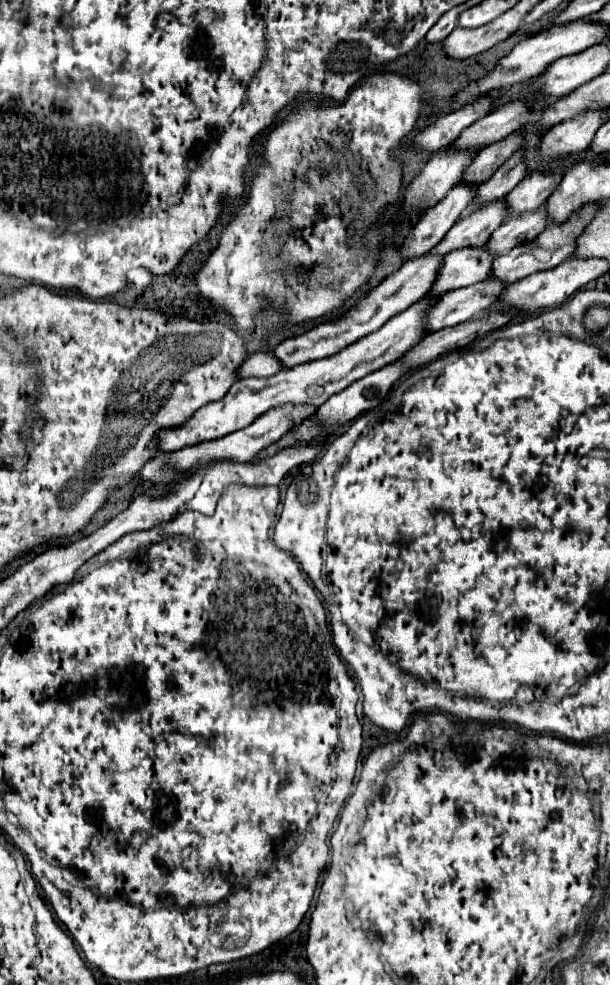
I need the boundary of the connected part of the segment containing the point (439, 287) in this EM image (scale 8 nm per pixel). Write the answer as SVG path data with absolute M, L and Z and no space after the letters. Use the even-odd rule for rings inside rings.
M465 247L451 251L439 269L439 279L435 279L435 287L431 287L429 297L437 299L447 291L487 279L493 259L495 255L487 253L485 247Z

